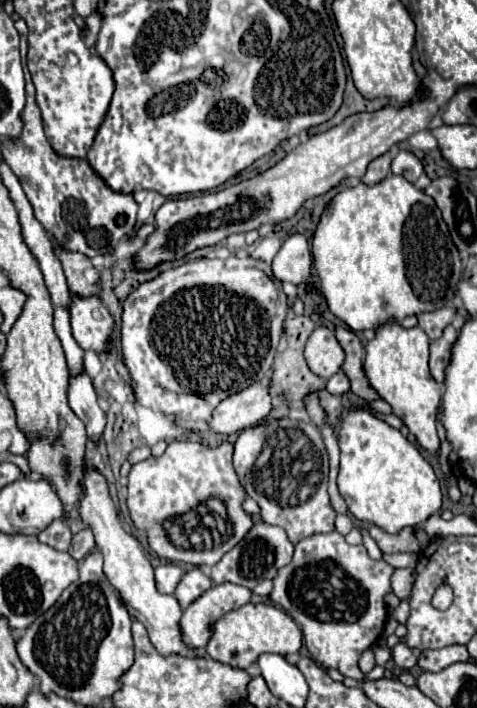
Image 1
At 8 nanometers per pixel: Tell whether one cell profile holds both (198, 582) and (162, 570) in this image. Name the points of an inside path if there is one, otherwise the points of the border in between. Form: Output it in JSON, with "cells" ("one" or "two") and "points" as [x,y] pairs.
{"cells":"two","points":[[174,594],[174,591],[176,590],[178,583],[180,583],[180,581],[182,580],[182,577],[184,576],[186,569]]}

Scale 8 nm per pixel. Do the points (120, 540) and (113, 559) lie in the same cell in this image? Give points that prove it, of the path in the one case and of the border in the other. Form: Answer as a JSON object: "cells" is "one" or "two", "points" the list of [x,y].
{"cells":"one","points":[[113,550]]}

